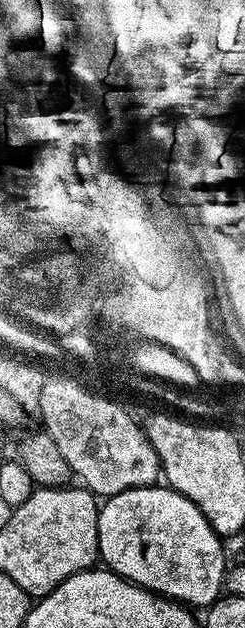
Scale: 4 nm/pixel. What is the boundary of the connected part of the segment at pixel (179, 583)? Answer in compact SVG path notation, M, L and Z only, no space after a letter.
M166 485L134 487L122 491L110 496L99 508L98 558L107 562L104 563L106 570L114 571L146 591L154 591L165 599L191 609L210 607L224 590L229 562L223 556L223 543L224 540L211 528L201 509Z

